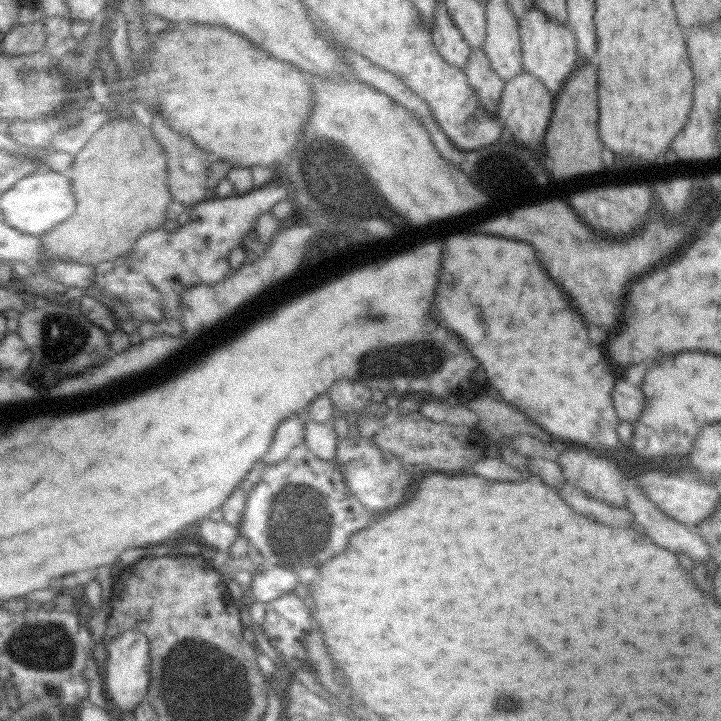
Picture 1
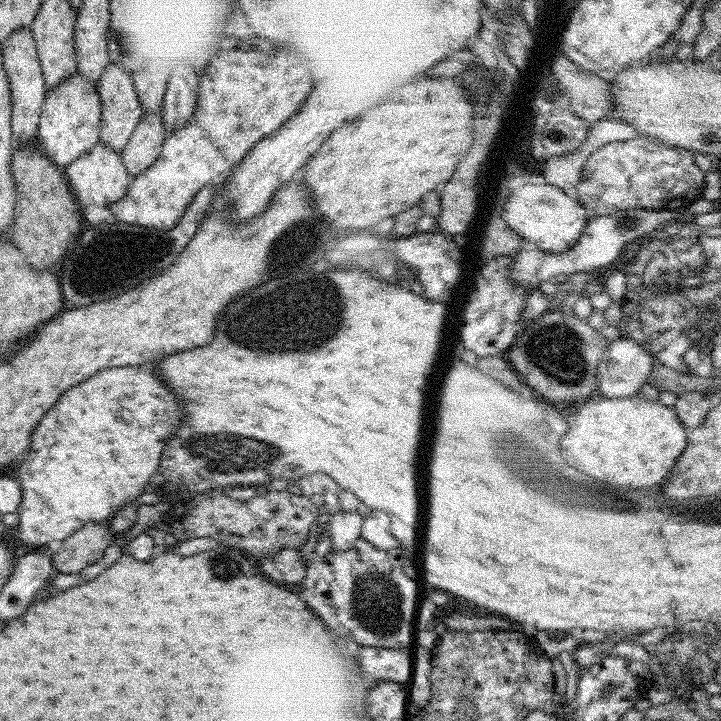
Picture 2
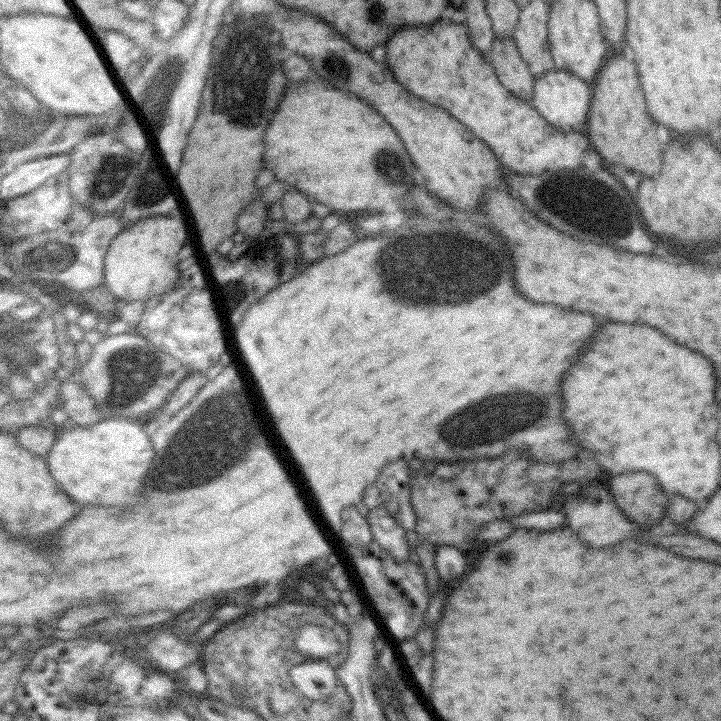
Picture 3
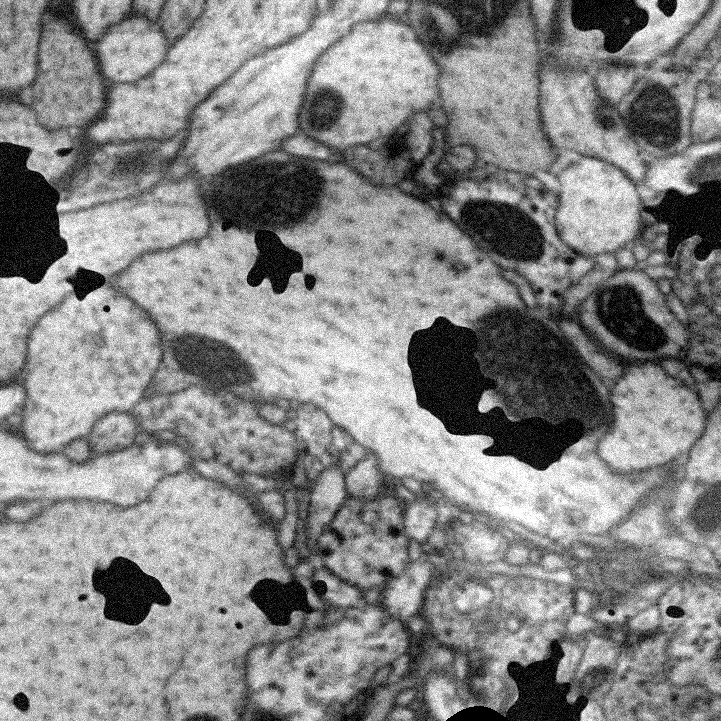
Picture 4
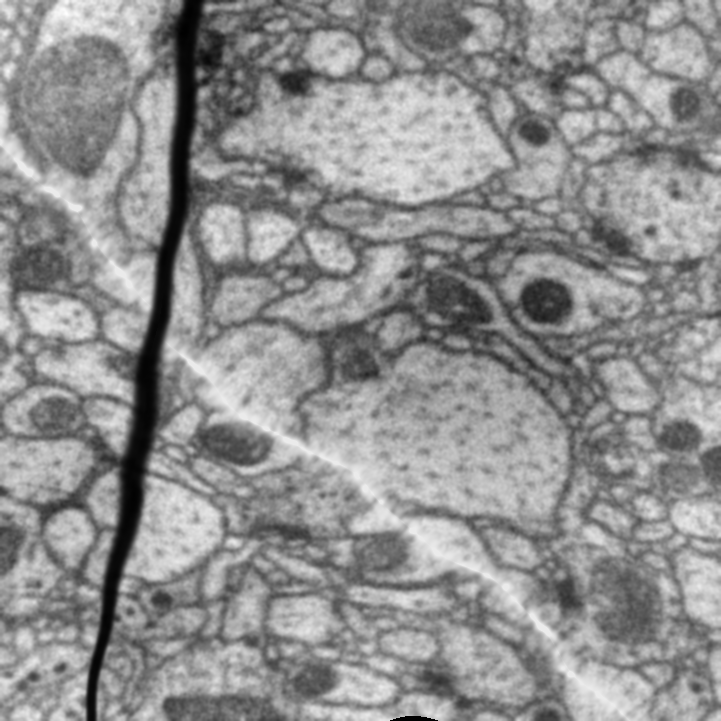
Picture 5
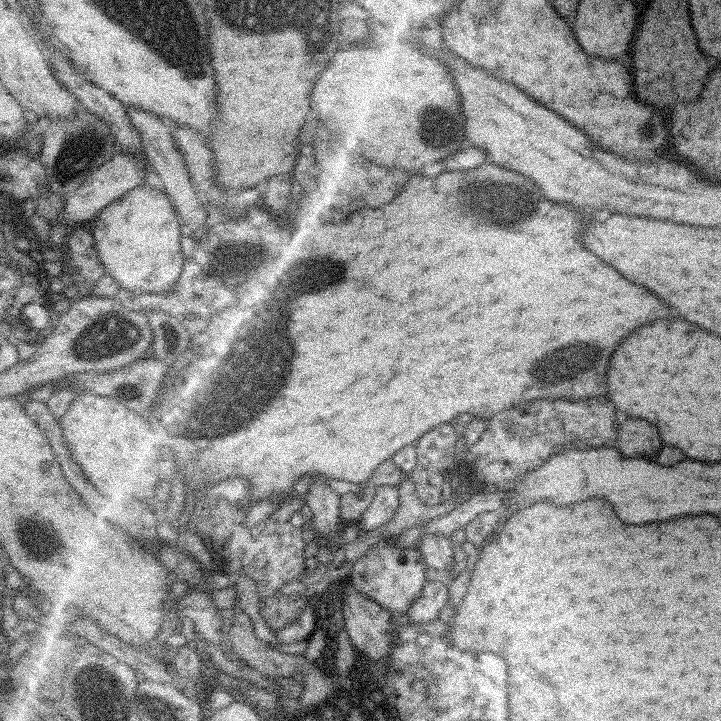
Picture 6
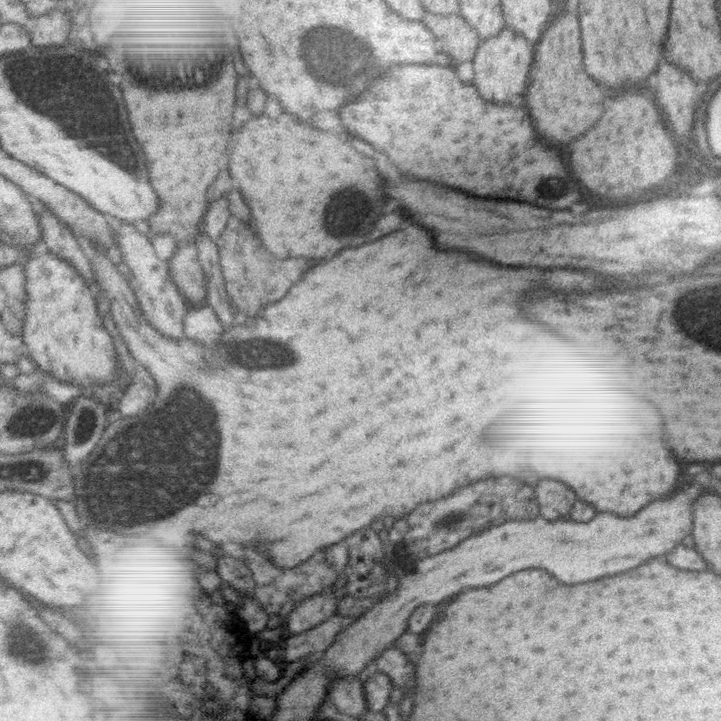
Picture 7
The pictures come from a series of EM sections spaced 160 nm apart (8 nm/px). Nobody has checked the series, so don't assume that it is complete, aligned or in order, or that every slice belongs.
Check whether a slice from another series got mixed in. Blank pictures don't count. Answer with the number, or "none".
5

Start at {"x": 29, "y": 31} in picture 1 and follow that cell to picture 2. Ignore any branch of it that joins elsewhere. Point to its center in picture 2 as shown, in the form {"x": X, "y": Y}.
{"x": 588, "y": 95}

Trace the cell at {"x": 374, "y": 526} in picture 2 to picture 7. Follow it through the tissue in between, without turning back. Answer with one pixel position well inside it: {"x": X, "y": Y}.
{"x": 312, "y": 612}

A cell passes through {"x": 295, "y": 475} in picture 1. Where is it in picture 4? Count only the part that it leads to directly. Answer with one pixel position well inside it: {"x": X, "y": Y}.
{"x": 363, "y": 545}

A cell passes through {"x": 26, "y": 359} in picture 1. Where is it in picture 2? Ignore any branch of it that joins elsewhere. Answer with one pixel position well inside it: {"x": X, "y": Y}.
{"x": 620, "y": 372}

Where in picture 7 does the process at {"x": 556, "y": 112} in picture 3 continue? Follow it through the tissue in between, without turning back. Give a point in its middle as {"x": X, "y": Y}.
{"x": 503, "y": 64}

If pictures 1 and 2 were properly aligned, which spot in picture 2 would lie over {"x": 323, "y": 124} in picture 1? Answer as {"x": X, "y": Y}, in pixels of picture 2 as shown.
{"x": 317, "y": 193}

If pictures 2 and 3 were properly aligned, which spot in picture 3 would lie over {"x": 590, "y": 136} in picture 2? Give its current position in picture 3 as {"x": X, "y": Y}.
{"x": 87, "y": 166}

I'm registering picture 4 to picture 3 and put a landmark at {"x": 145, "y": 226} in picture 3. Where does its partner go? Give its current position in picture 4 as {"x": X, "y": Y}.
{"x": 608, "y": 157}

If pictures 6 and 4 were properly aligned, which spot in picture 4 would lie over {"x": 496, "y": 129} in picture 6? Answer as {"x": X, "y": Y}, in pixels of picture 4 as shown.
{"x": 248, "y": 121}

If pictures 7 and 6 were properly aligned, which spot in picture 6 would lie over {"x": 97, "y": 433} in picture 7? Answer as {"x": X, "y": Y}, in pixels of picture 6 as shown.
{"x": 187, "y": 354}

